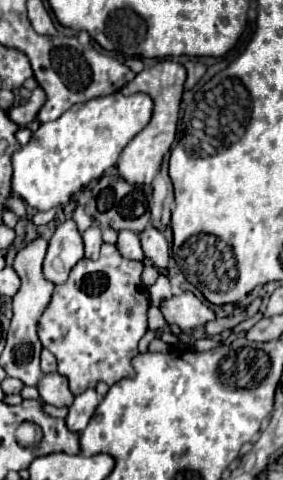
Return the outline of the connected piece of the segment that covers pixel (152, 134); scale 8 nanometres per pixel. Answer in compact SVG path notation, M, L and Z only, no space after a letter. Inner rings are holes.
M164 60L150 68L144 68L140 74L136 74L134 80L130 80L120 92L122 94L134 94L134 92L146 92L154 100L152 120L144 130L140 130L132 142L122 150L118 160L118 174L126 178L126 182L134 184L150 184L160 170L164 154L170 150L174 138L176 138L176 126L178 126L178 110L180 110L180 98L182 98L182 86L186 80L186 70L182 64Z

